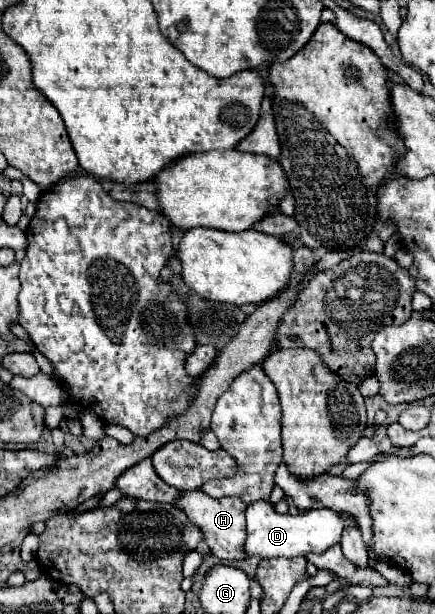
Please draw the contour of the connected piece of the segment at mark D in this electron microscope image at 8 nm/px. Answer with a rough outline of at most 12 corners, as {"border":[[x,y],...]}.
{"border":[[247,505],[249,557],[325,553],[347,521],[333,509],[279,515]]}

